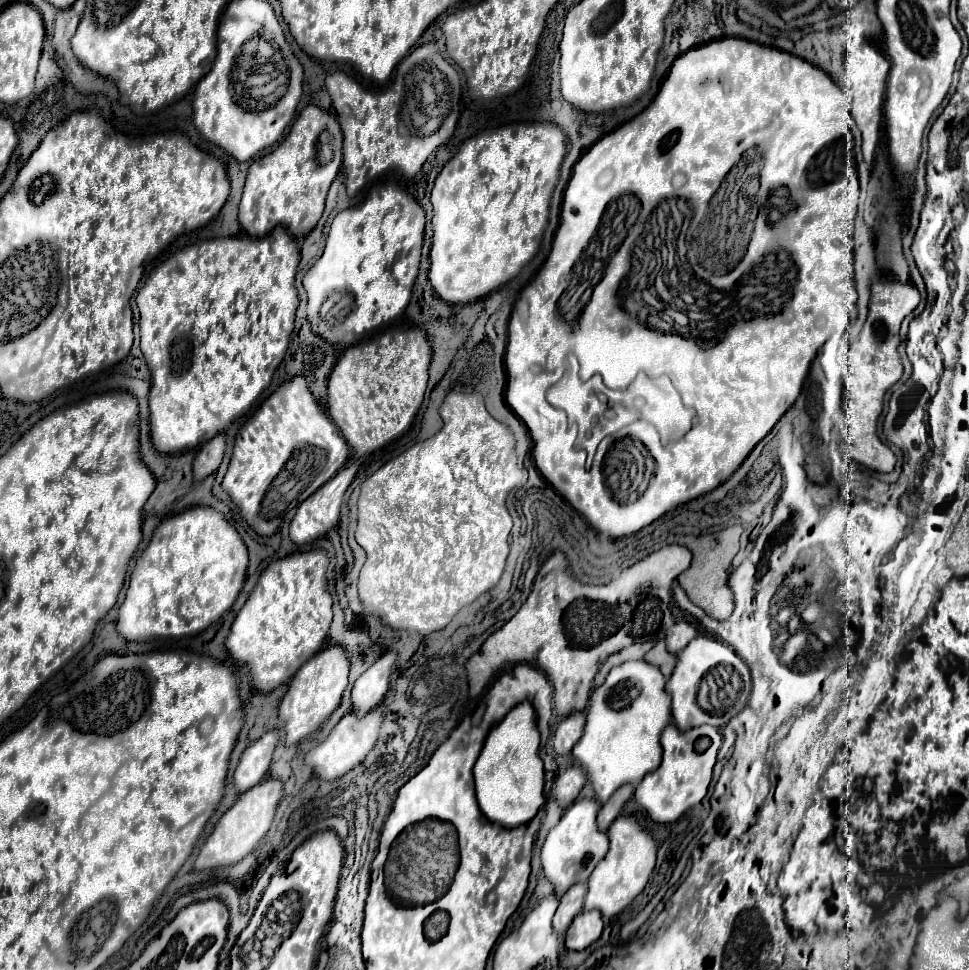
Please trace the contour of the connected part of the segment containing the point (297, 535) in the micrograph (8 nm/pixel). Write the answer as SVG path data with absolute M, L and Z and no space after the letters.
M348 464L332 480L328 480L322 488L318 488L310 498L306 498L300 504L290 524L290 538L294 544L308 544L316 538L322 538L328 530L338 526L342 498L348 486L352 484L356 472L358 466Z

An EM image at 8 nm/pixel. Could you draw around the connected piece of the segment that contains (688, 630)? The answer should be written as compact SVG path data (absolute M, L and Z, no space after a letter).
M676 622L674 626L668 628L666 632L666 642L668 642L668 652L678 654L680 650L684 650L684 646L688 646L688 642L696 636L696 628L688 622Z

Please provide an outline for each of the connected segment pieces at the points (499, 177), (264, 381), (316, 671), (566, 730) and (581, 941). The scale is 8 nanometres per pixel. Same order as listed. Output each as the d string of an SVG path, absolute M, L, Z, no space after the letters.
M552 122L512 123L483 130L462 142L452 160L446 162L432 188L432 250L430 284L448 304L476 302L498 286L512 280L538 252L550 214L550 196L566 156L566 136Z
M276 226L268 236L264 238L250 238L250 236L234 236L234 238L214 238L206 240L202 244L192 244L176 254L172 254L162 266L150 272L148 280L136 294L136 304L140 310L140 348L144 352L144 358L148 362L148 368L152 372L152 390L150 390L150 438L152 446L160 454L174 454L182 450L192 450L200 448L204 442L226 430L238 416L242 416L252 402L260 396L264 388L270 386L272 376L282 362L290 334L294 330L294 316L298 308L298 292L294 286L294 276L296 276L296 266L300 262L300 248L298 244L286 234L288 230L284 226Z
M326 646L296 672L278 708L278 718L284 722L286 746L298 744L300 740L316 732L322 726L322 722L338 708L342 692L348 686L348 670L350 670L350 658L346 650L342 646Z
M574 712L558 724L558 730L554 732L554 752L558 756L564 756L574 748L574 744L584 734L584 724L586 724L584 712Z
M590 910L590 912L580 912L572 926L568 928L566 934L566 948L568 950L584 950L588 948L592 942L596 942L602 934L604 922L602 922L602 914L598 910Z

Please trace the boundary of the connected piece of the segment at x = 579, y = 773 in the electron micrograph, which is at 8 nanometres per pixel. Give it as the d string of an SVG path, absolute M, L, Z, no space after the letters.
M574 764L566 772L562 772L554 782L554 798L556 798L556 802L562 808L568 808L578 798L580 790L584 786L584 780L586 780L586 774L578 764Z

